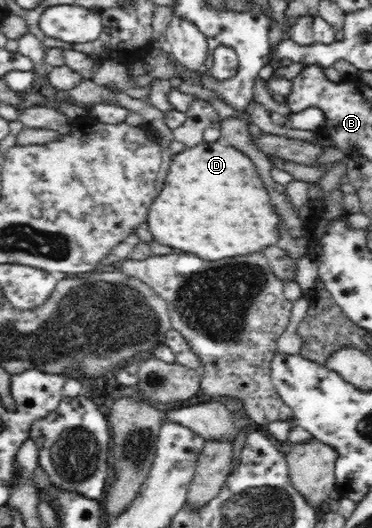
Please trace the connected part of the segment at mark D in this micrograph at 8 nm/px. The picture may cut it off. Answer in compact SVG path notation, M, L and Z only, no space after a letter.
M202 141L192 148L185 148L173 156L164 186L152 201L147 214L147 226L154 240L170 248L192 252L202 260L220 260L232 256L244 256L260 252L266 246L274 246L280 238L278 224L281 217L270 204L270 196L258 178L252 160L240 150L226 143Z

